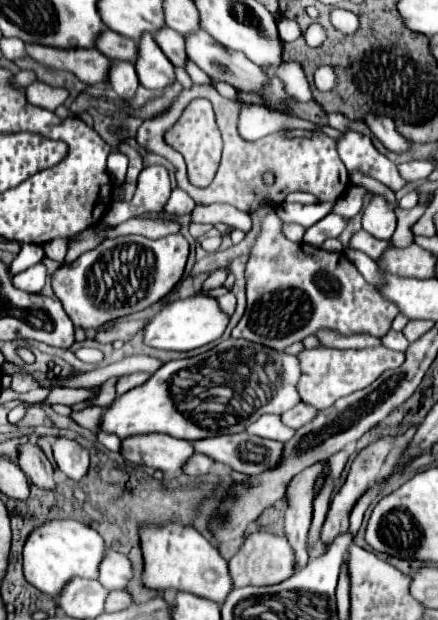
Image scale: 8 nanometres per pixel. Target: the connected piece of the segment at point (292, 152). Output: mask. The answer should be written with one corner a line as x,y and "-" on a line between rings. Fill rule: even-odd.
193,85
191,89
185,89
179,93
179,97
157,117
147,119
139,131
137,131
137,143
147,149
153,151
161,157
165,157
171,165
175,165
175,179
177,179
177,187
185,189
189,193
189,197
193,197
195,205
211,205
211,203
231,203
233,207
241,209
241,211
249,211
255,213
257,209
265,207
265,203
271,199
271,195
289,195
293,191
307,191
313,193
319,201
337,201
349,187
349,177
347,177
347,169
343,165
343,161
337,155
335,149
335,141
323,133
317,133
313,139
305,139
305,137
285,137
281,131
267,135
259,141
245,141
239,137
237,133
237,119
239,119
239,111
241,111
241,101
235,99
227,99
221,97
211,85
-
195,97
205,97
213,103
215,115
217,115
217,125
221,129
223,141
225,141
225,149
223,149
223,159
221,159
221,167
213,179
213,183
205,189
195,189
193,185
189,185
187,181
187,171
185,171
185,161
181,157
181,153
177,153
175,149
171,149
169,145
163,145
163,133
179,119
181,111
185,109
185,105
195,99
-
267,171
273,171
275,181
273,185
267,185
263,181
263,175

